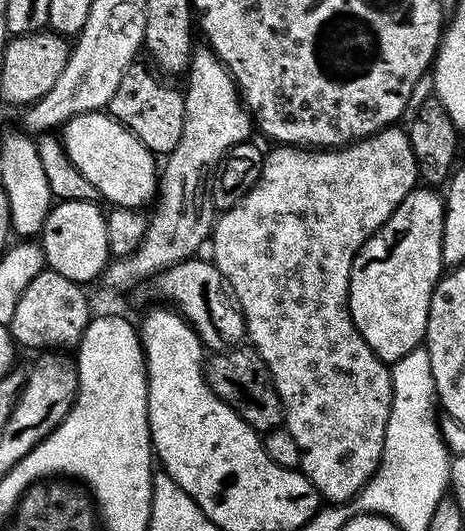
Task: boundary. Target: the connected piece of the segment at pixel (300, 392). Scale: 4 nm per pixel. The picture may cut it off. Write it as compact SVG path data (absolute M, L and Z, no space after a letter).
M397 124L379 131L378 134L372 134L370 138L356 139L348 146L331 150L310 149L308 151L310 183L305 182L306 147L277 144L272 149L273 151L265 154L263 172L259 172L259 180L247 192L247 196L243 196L243 200L239 200L239 204L235 204L230 210L222 210L216 215L211 235L211 247L213 246L211 261L217 265L219 272L225 277L228 289L237 307L241 309L241 315L245 318L245 333L248 341L253 349L259 352L259 356L263 356L271 372L271 380L279 392L279 400L285 413L283 428L291 432L295 444L299 444L301 473L326 503L349 504L360 494L361 487L376 474L377 467L381 464L381 455L385 452L387 420L391 416L391 404L393 403L393 376L390 367L383 360L379 360L379 356L375 356L371 348L367 348L367 340L359 336L359 328L355 328L351 320L349 311L351 264L366 240L393 215L395 208L399 208L399 204L403 204L406 196L418 185L417 161L415 152L411 152L411 140L408 133Z

